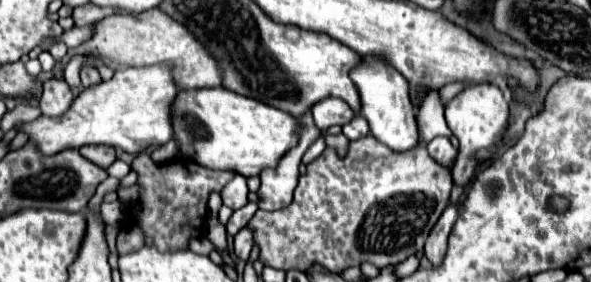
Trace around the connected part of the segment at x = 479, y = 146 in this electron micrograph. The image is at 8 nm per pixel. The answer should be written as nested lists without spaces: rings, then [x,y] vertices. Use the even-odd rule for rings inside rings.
[[[470,85],[464,91],[460,91],[448,105],[446,105],[446,123],[450,131],[458,137],[460,147],[458,147],[458,157],[452,169],[452,179],[456,185],[466,187],[474,175],[474,169],[478,165],[478,151],[494,147],[508,125],[510,117],[510,107],[502,95],[502,91],[496,85]]]

